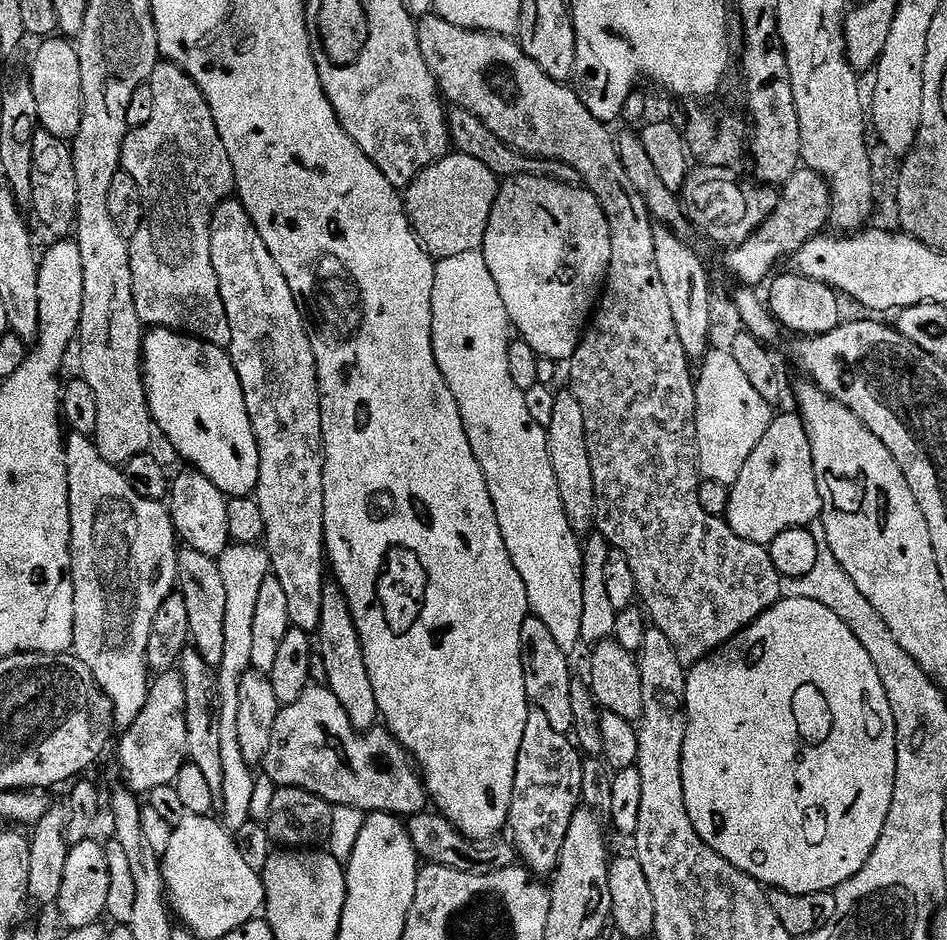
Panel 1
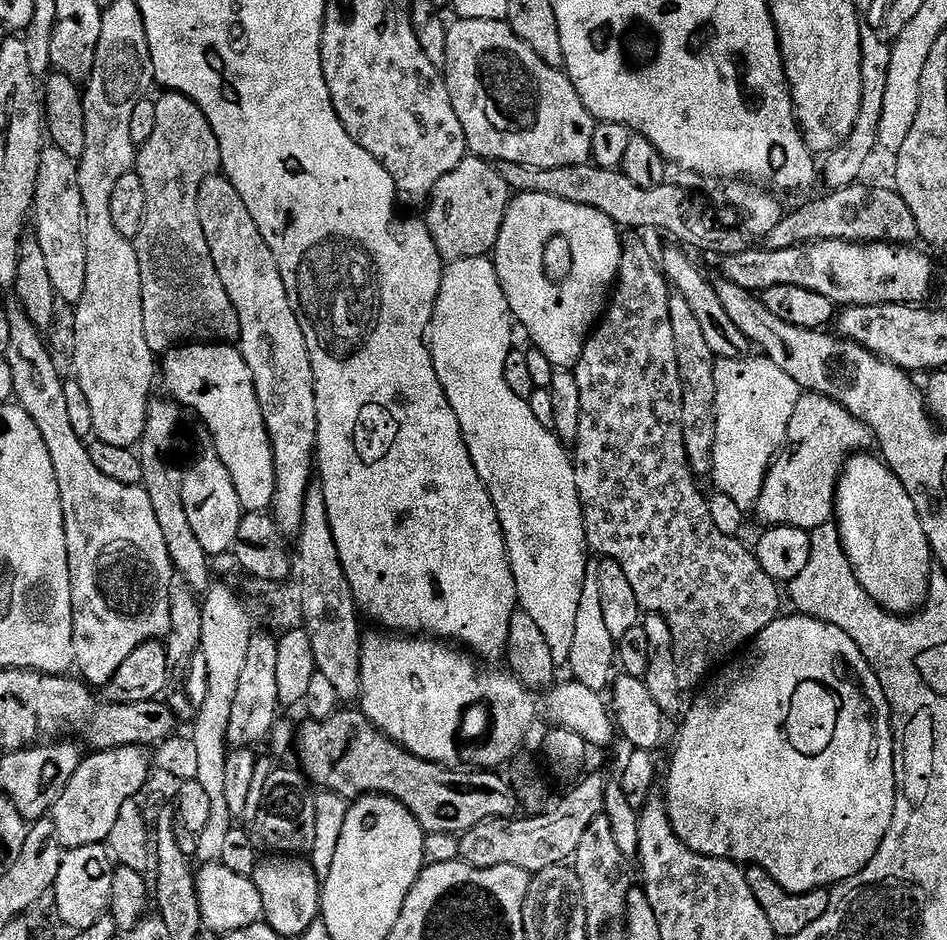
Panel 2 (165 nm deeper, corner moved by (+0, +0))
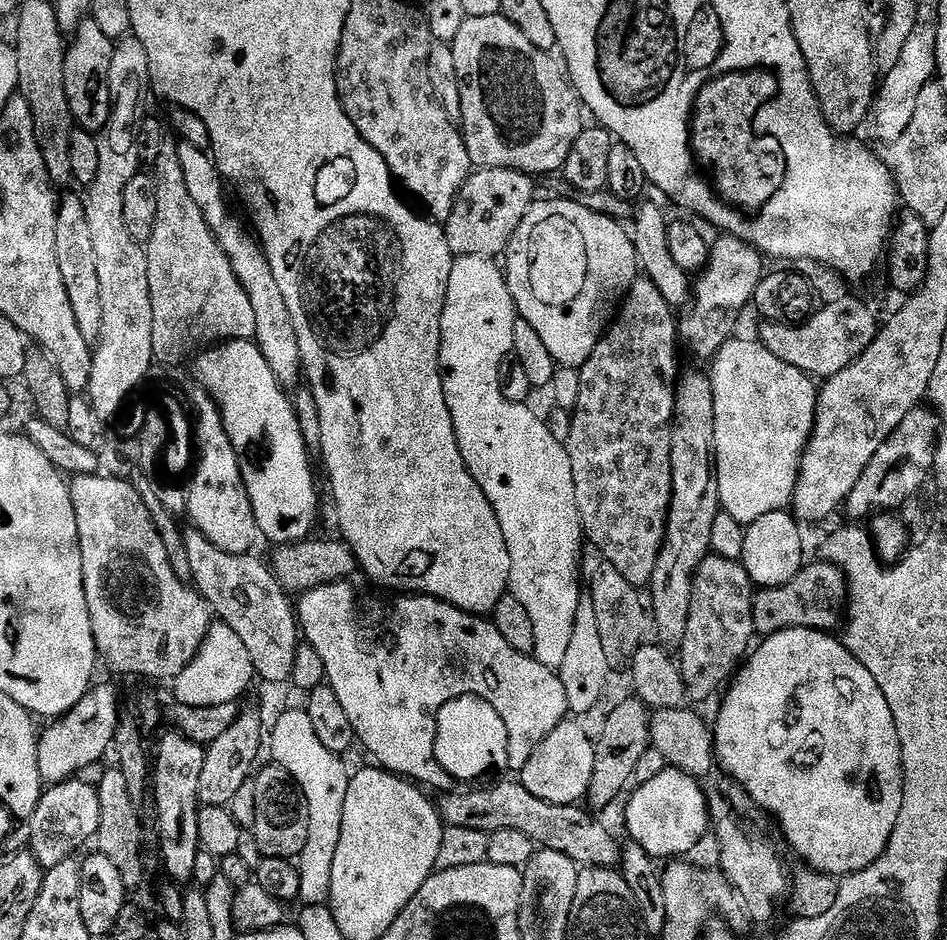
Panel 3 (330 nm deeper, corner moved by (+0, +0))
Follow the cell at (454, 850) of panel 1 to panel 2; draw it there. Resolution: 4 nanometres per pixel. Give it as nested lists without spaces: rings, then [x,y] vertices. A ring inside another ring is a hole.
[[[588,774],[573,783],[569,787],[572,789],[556,805],[553,803],[539,814],[525,815],[525,820],[509,818],[478,822],[459,837],[459,859],[475,868],[518,866],[530,874],[571,861],[582,842],[582,834],[586,834],[590,822],[604,811],[605,785],[605,778]]]

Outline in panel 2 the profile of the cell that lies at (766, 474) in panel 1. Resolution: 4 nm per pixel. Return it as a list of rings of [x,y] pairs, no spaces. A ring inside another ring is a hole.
[[[815,394],[801,395],[798,406],[794,406],[794,418],[790,418],[788,439],[784,447],[776,453],[776,459],[768,467],[764,475],[762,494],[758,498],[754,515],[773,528],[801,528],[803,532],[811,534],[815,528],[829,523],[833,519],[836,506],[836,483],[840,481],[840,471],[844,468],[848,457],[863,453],[873,447],[874,437],[867,424],[863,424],[850,410],[838,406],[825,396]]]

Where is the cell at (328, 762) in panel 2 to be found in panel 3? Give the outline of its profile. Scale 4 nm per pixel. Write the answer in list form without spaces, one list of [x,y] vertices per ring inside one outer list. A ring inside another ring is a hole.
[[[502,780],[493,783],[492,788],[474,788],[471,790],[457,790],[441,795],[438,800],[440,818],[449,829],[471,828],[491,834],[498,829],[519,830],[531,838],[533,844],[541,849],[563,853],[577,865],[589,867],[615,867],[621,861],[621,845],[617,844],[609,830],[596,819],[592,818],[583,807],[568,804],[554,804],[543,802],[540,798],[530,794],[519,781]]]

